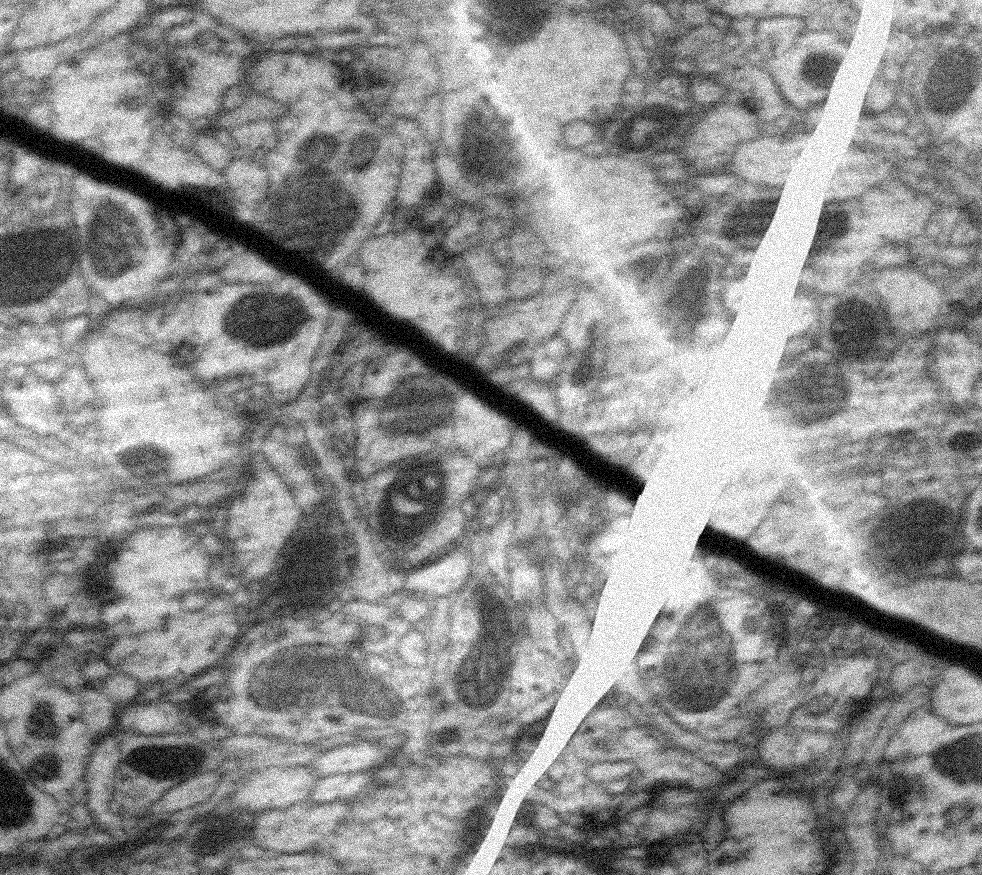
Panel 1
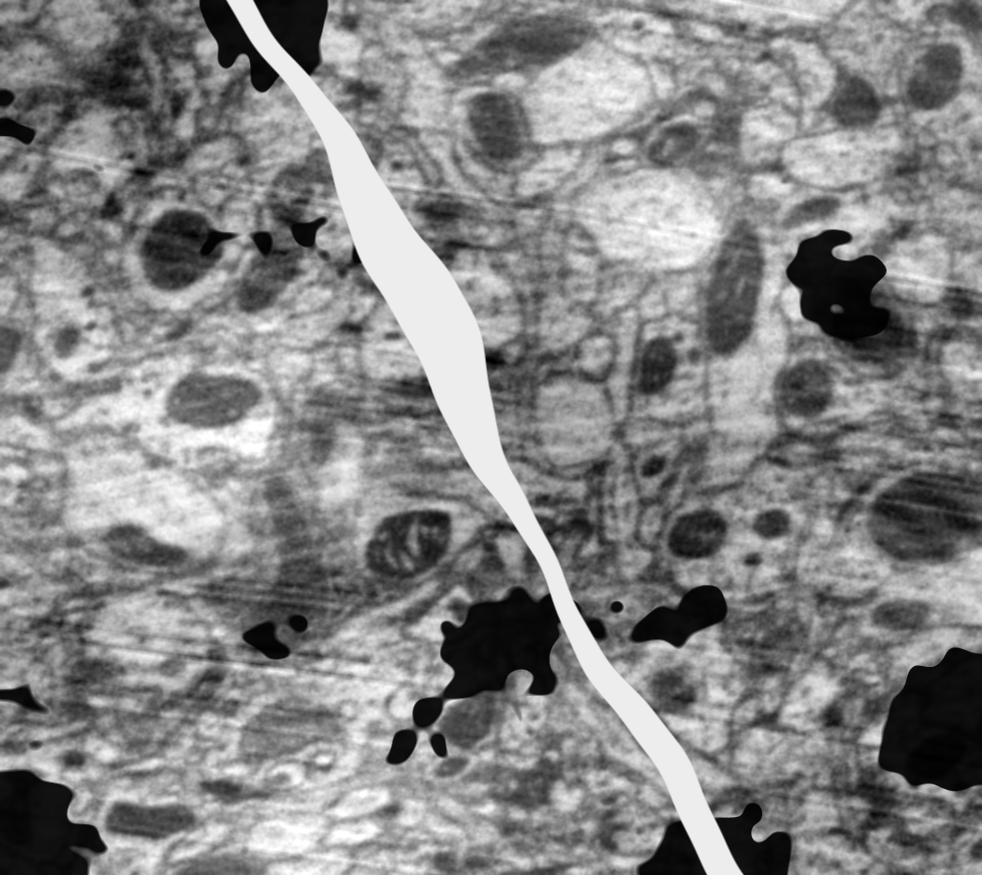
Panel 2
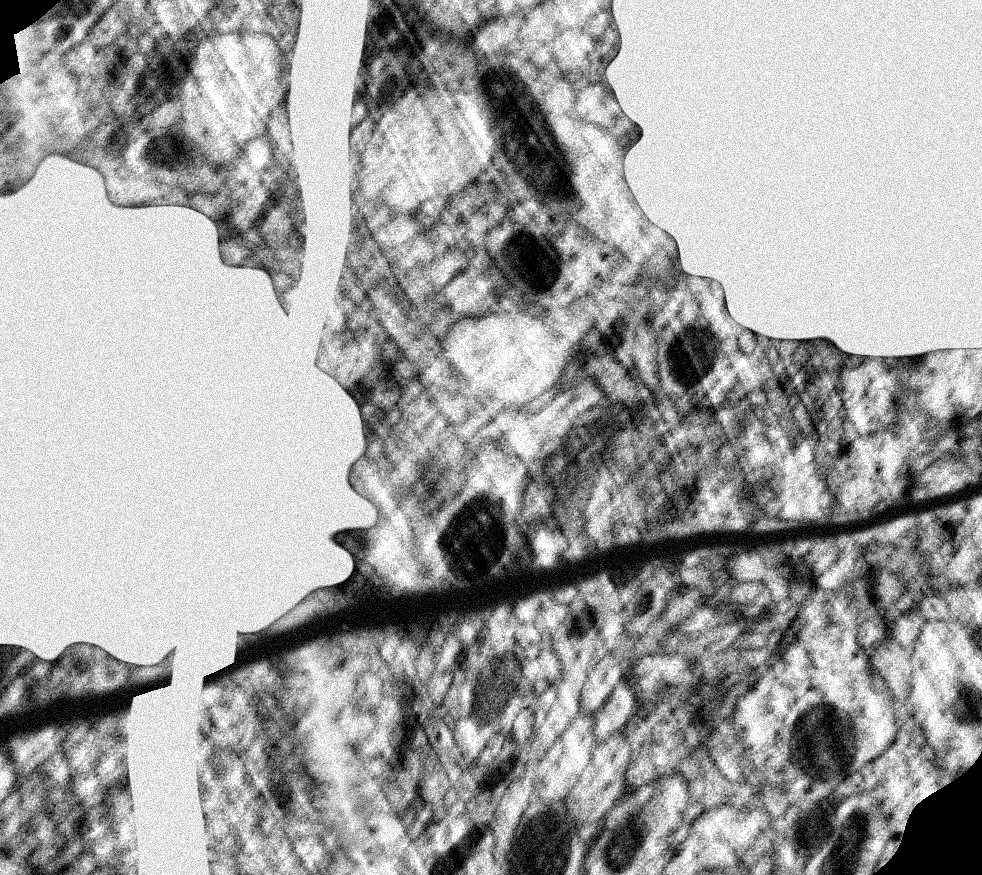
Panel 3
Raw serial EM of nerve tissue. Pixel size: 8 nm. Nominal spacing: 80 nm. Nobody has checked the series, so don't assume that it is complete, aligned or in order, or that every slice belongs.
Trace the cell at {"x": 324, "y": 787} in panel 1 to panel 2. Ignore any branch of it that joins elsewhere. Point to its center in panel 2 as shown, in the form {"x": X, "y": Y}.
{"x": 349, "y": 834}

